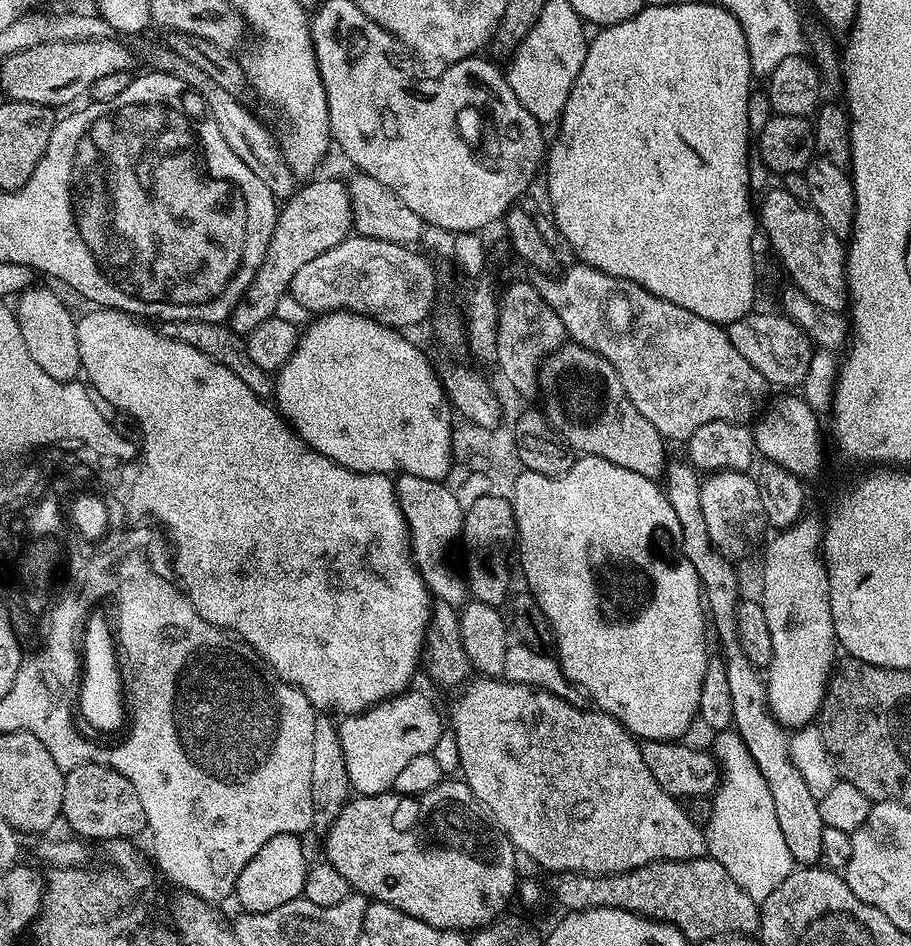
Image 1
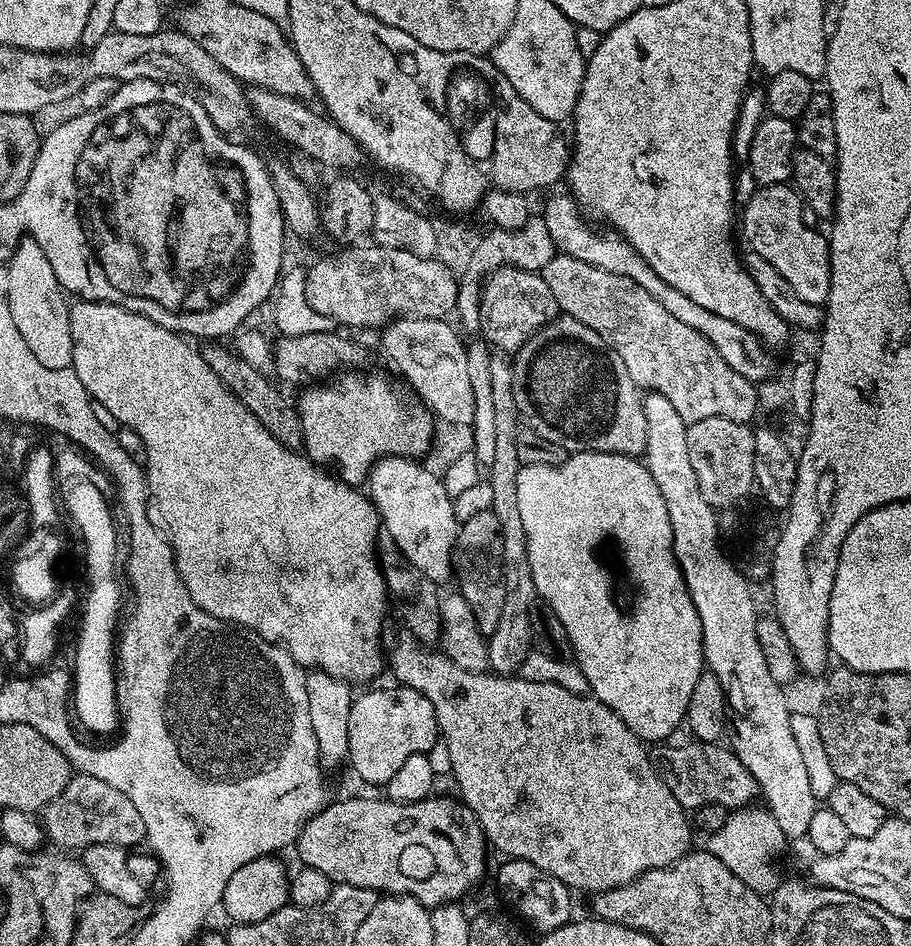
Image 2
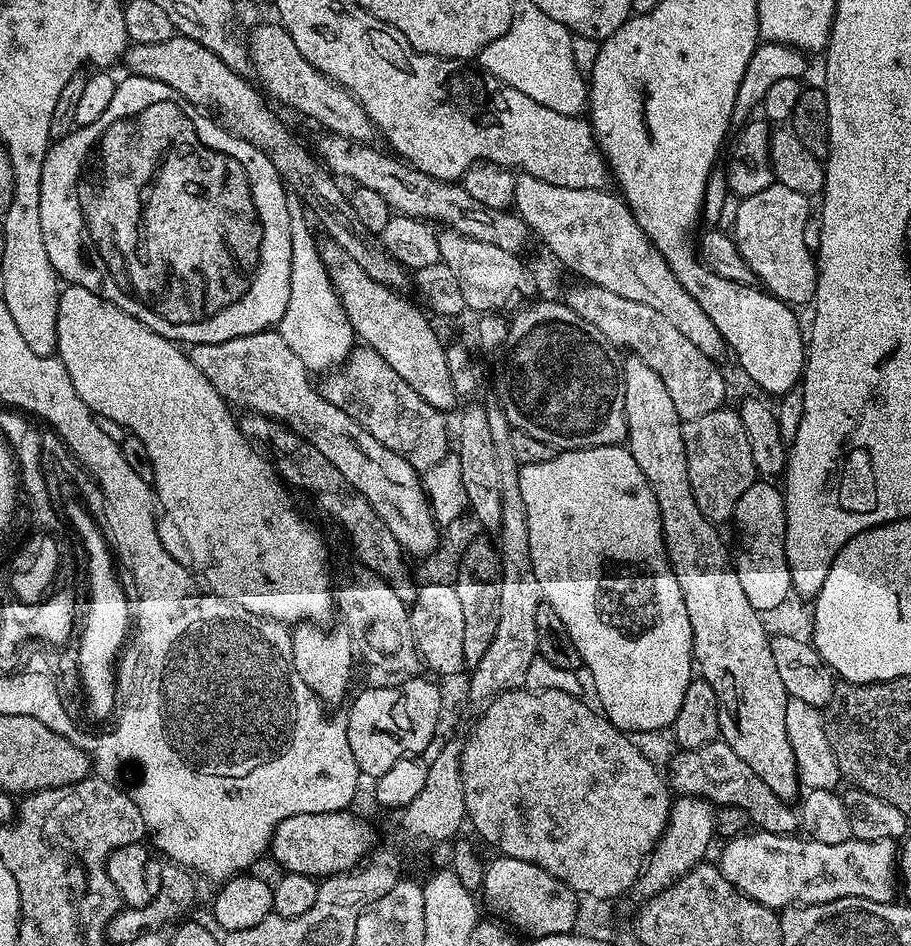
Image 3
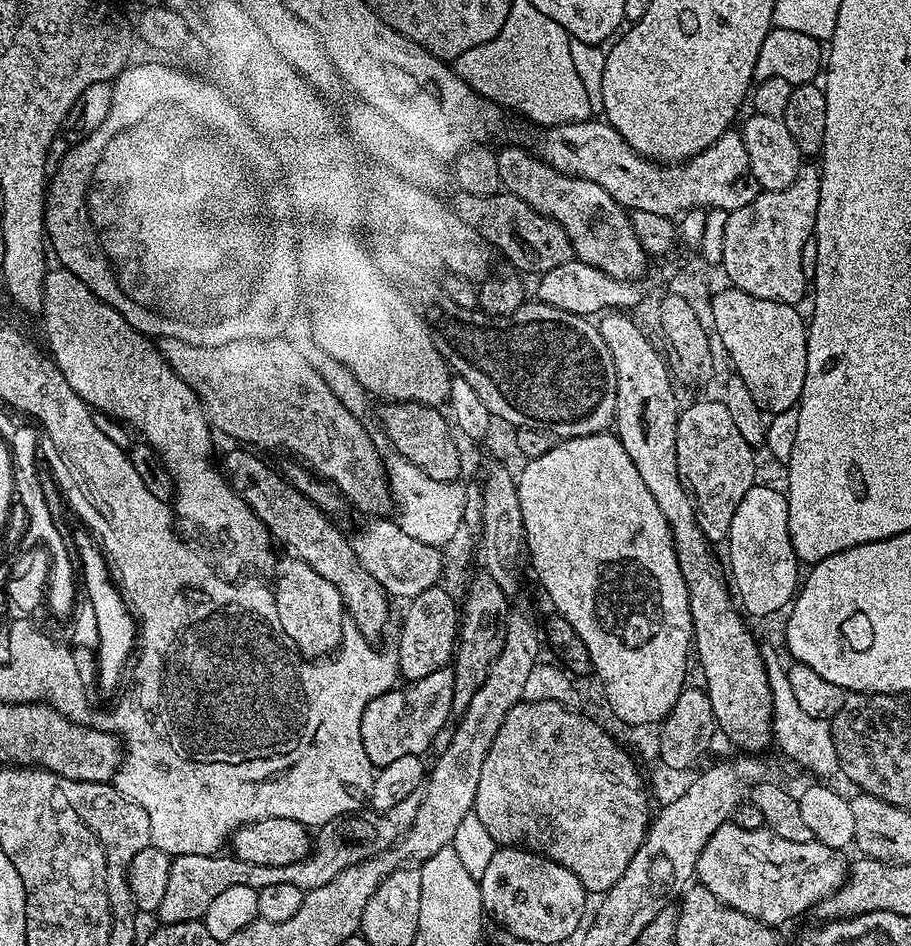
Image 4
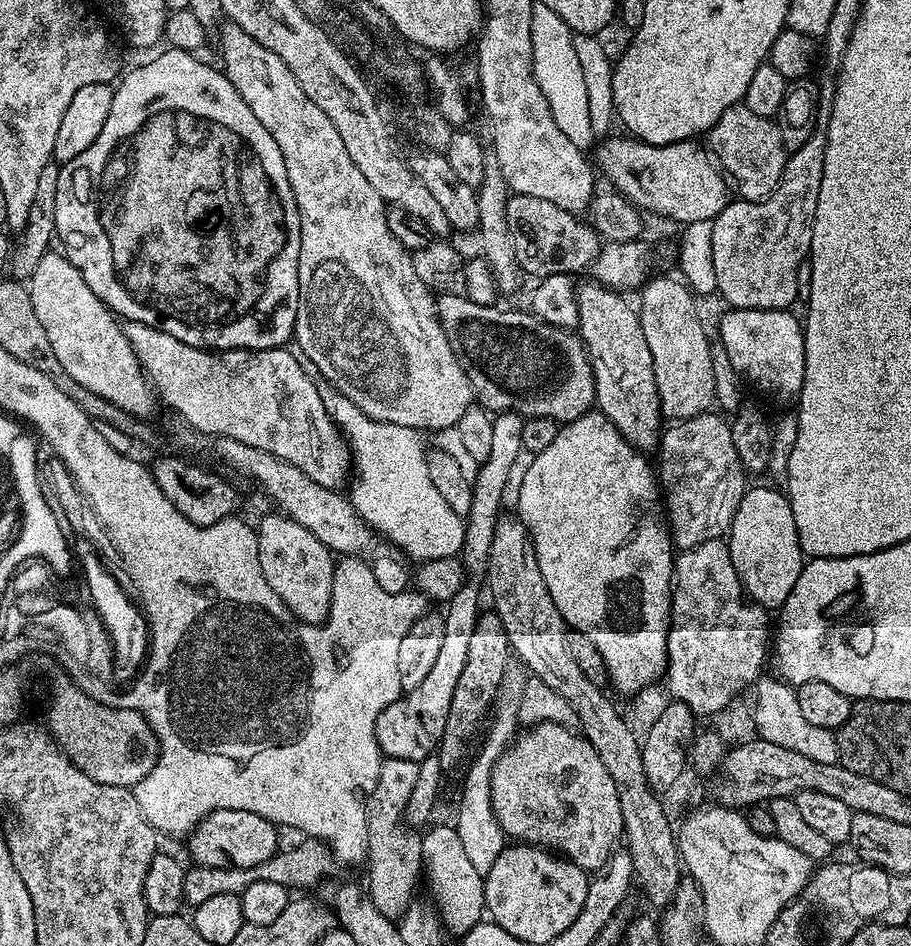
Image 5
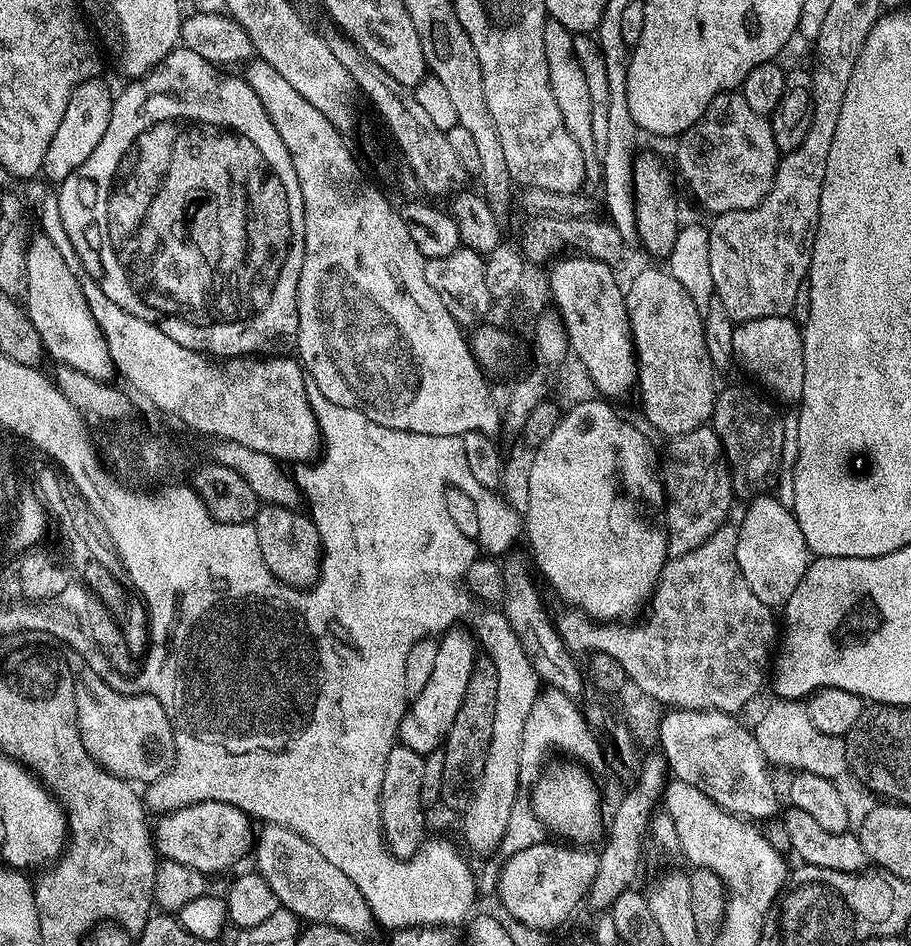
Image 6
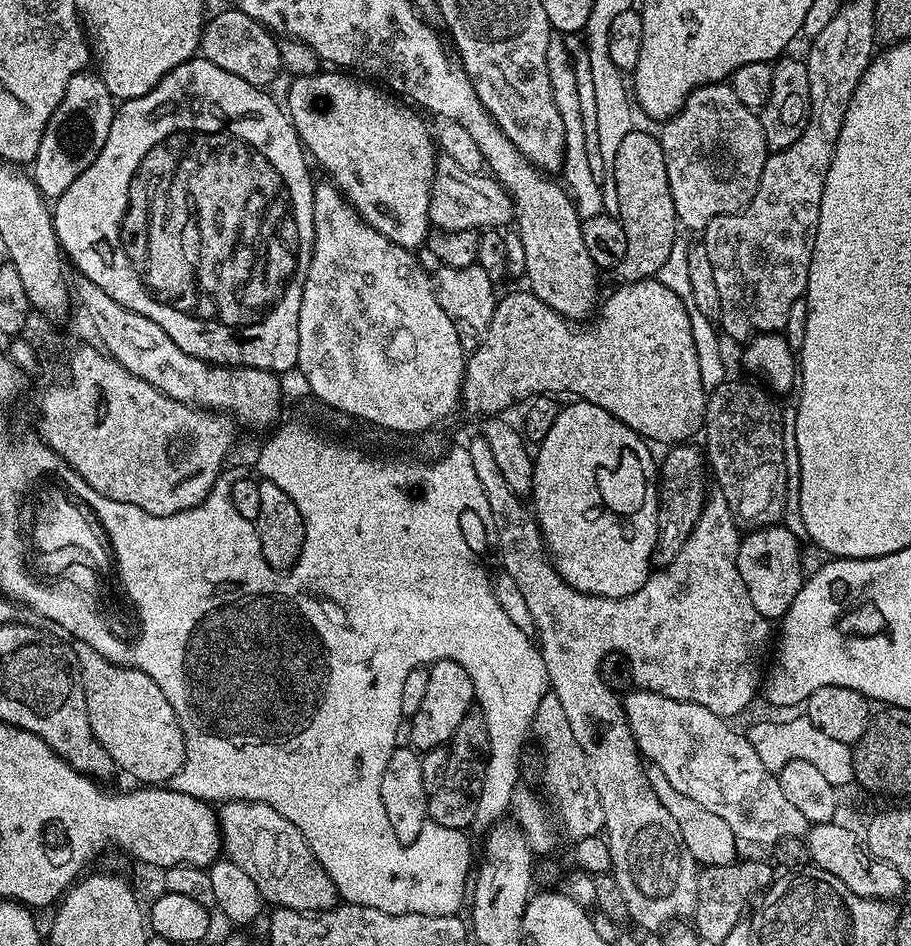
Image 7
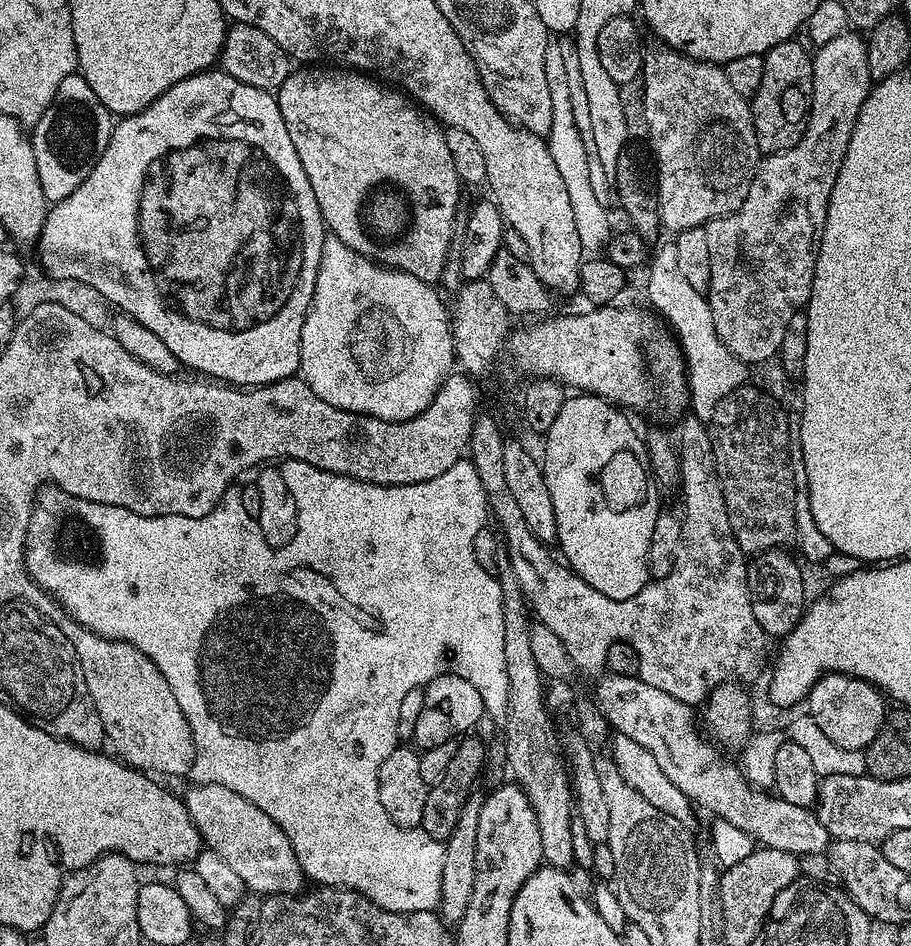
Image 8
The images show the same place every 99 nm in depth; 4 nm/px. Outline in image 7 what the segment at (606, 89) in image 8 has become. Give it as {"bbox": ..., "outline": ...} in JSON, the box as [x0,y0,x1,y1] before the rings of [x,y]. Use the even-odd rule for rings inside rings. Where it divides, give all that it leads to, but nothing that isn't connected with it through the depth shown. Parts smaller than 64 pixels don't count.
{"bbox":[586,9,634,166],"outline":[[[591,9],[586,29],[590,65],[594,74],[594,89],[597,95],[597,126],[600,128],[602,162],[606,166],[615,162],[618,146],[621,145],[626,134],[630,134],[634,129],[634,123],[632,123],[634,104],[630,99],[630,88],[626,83],[625,73],[620,72],[618,66],[614,66],[614,61],[610,58],[610,25],[612,23],[614,20],[608,20],[608,12],[596,12]]]}

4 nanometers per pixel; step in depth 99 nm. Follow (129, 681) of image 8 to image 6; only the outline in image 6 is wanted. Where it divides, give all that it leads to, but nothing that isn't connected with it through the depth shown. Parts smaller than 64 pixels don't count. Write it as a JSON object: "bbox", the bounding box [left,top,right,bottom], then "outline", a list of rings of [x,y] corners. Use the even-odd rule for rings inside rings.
{"bbox":[76,663,176,786],"outline":[[[84,663],[79,665],[76,681],[76,725],[82,736],[82,746],[86,746],[89,754],[107,772],[137,785],[147,786],[162,778],[162,774],[170,771],[176,760],[174,730],[170,726],[170,720],[166,718],[166,712],[162,710],[162,704],[147,694],[136,695],[111,689]]]}

